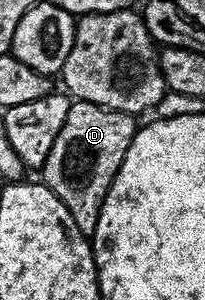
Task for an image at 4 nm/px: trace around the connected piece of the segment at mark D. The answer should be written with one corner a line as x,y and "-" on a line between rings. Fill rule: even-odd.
86,100
70,103
67,122
51,148
43,169
43,182
56,194
59,202
67,206
75,226
84,236
92,237
99,222
101,207
107,190
117,176
119,166
135,138
139,124
127,112
113,112

